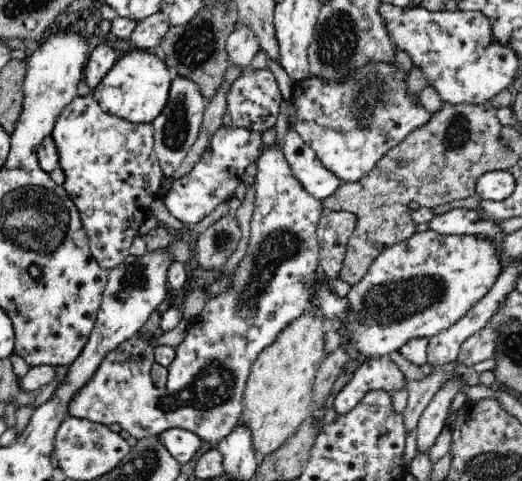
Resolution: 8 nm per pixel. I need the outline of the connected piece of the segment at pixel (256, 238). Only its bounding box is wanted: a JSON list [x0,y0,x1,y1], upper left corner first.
[70,142,327,448]

